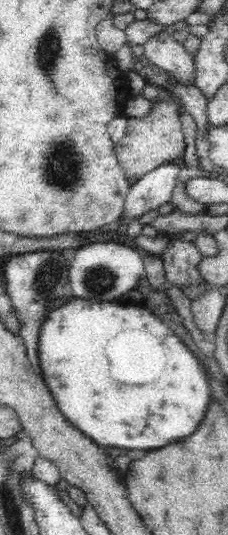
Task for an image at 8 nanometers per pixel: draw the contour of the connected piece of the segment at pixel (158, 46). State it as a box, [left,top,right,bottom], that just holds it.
[143,31,194,86]

